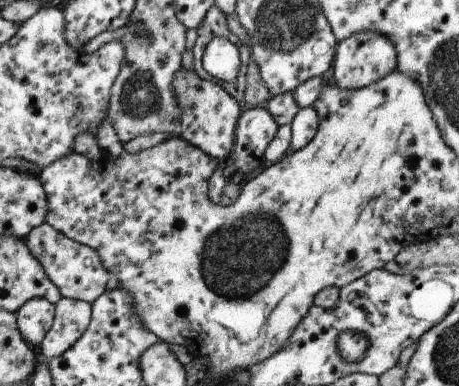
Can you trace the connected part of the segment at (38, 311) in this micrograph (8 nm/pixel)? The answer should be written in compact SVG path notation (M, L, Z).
M35 298L27 301L19 311L16 320L23 339L32 345L42 345L43 338L53 325L56 305L47 299Z

